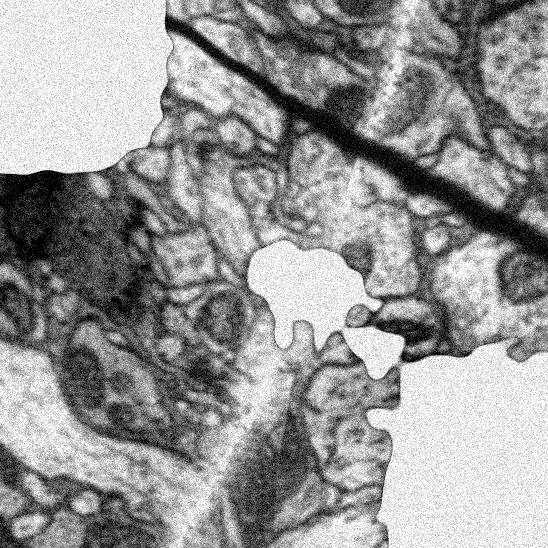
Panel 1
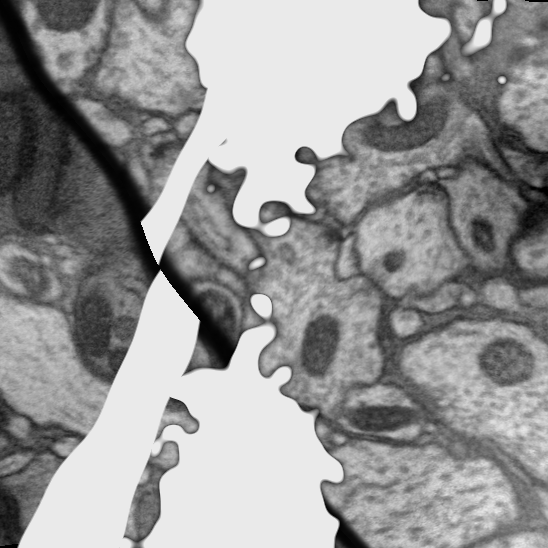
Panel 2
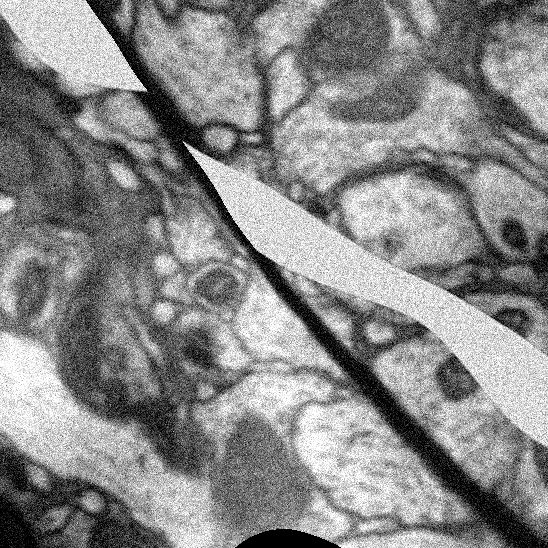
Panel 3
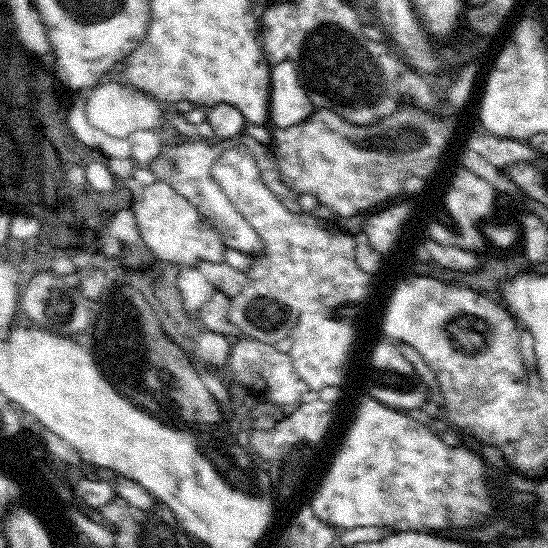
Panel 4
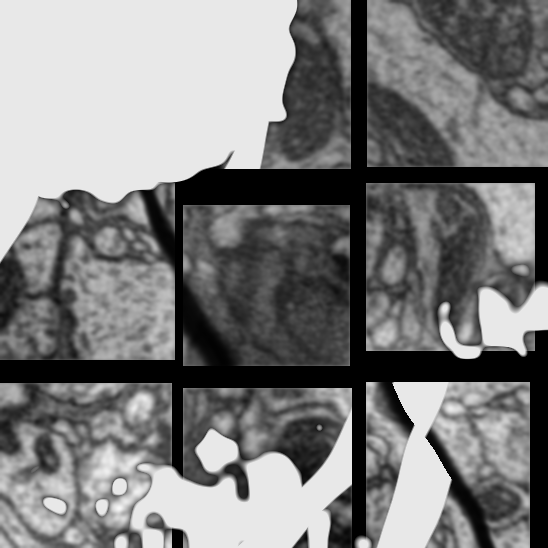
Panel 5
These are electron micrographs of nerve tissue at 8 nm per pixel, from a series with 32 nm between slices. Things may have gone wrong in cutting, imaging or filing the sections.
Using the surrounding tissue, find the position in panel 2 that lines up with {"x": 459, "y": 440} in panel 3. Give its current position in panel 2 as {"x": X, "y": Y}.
{"x": 523, "y": 417}

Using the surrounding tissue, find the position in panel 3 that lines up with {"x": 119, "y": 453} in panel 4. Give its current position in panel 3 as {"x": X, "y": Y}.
{"x": 81, "y": 462}

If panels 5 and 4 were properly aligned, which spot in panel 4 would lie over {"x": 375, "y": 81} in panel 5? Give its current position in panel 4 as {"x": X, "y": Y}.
{"x": 262, "y": 507}

